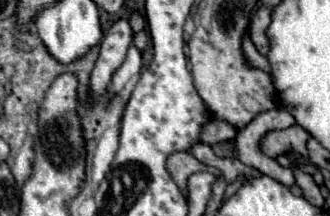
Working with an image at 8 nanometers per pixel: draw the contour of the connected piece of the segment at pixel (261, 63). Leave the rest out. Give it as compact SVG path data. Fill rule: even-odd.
M248 36L244 38L242 46L244 46L246 60L248 60L252 66L256 66L256 68L260 68L260 70L264 70L264 72L268 72L268 74L270 74L270 64L268 64L268 58L264 58L264 56L262 56L262 54L254 48L254 44L250 42L250 38L248 38Z

